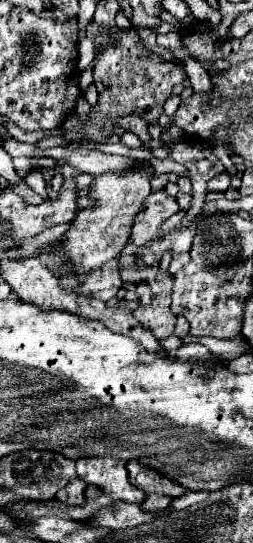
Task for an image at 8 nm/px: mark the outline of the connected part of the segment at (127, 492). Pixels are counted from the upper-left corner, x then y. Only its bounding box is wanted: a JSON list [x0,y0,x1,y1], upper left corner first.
[76,458,146,504]

